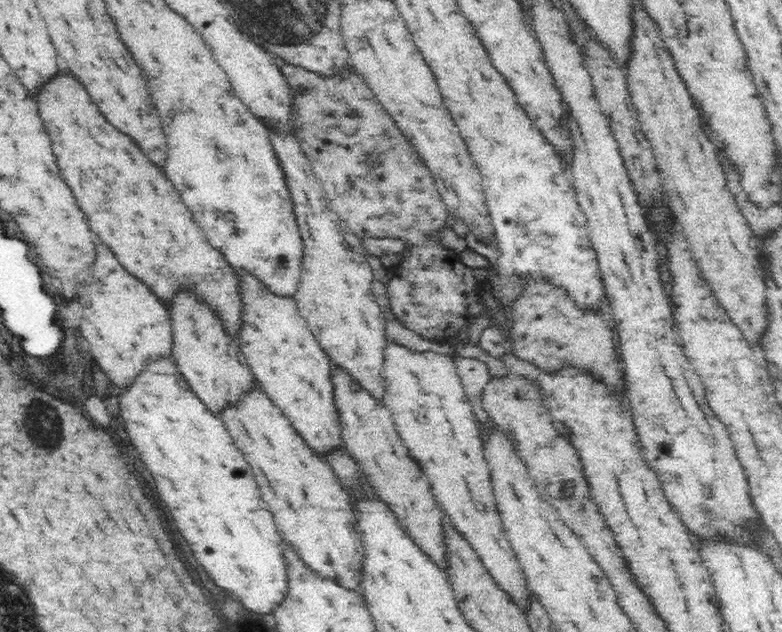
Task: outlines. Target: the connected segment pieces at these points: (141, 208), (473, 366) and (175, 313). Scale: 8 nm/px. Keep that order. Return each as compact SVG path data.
M58 72L50 80L46 80L34 100L38 104L42 124L52 140L52 150L60 174L74 192L76 202L90 224L90 230L96 232L100 240L104 240L104 244L112 248L112 252L116 252L116 258L124 264L124 268L128 268L128 272L140 276L140 280L144 280L146 284L152 284L152 290L160 298L172 298L176 284L192 284L192 288L204 292L204 296L208 296L208 300L212 300L212 304L220 308L220 316L224 316L228 328L236 332L240 322L240 298L236 296L236 278L232 276L232 268L208 244L208 240L192 220L192 214L180 200L180 194L164 178L164 174L144 156L140 148L136 148L136 142L130 136L118 134L118 128L100 114L86 88L70 72Z
M452 356L454 366L456 367L461 383L465 388L468 402L471 404L474 418L477 418L484 432L490 432L496 424L489 420L488 413L482 404L483 392L486 389L488 381L491 380L490 373L484 362Z
M176 290L170 308L172 320L172 356L180 364L180 372L188 376L188 382L208 408L218 413L220 406L226 401L236 400L244 388L248 388L248 380L252 380L252 372L246 364L246 358L238 346L238 340L230 336L224 322L218 318L218 312L210 308L198 294L190 290Z

